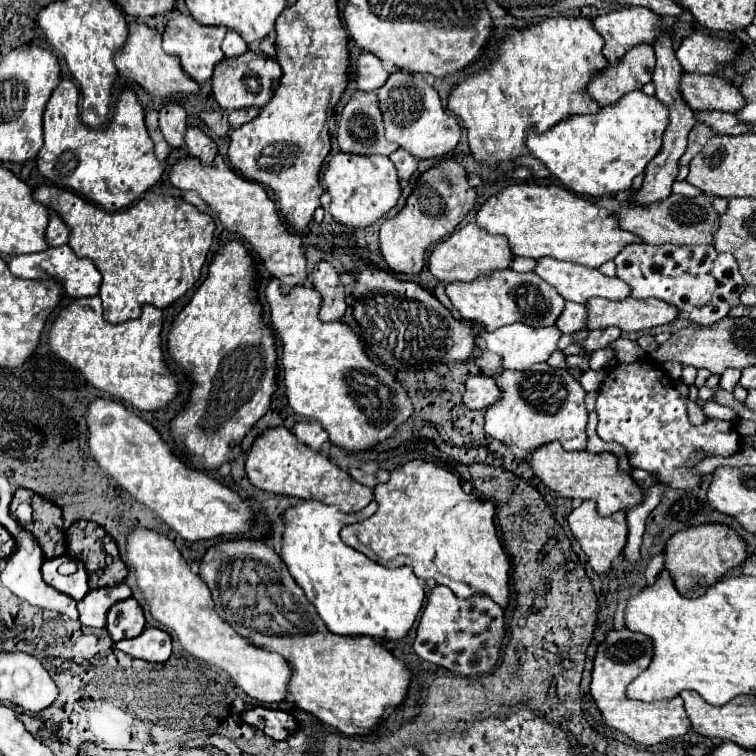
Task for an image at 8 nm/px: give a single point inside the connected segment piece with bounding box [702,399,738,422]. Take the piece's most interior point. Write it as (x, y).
(714, 410)

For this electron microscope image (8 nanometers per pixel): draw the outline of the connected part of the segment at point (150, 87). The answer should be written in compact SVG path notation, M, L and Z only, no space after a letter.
M128 24L128 38L122 48L114 54L114 64L128 82L138 82L152 96L168 96L174 92L198 92L198 82L194 82L180 66L180 60L162 50L162 34L146 24Z

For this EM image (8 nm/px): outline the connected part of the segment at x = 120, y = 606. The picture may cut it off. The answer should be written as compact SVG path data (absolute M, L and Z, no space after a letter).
M126 598L122 602L116 602L108 610L106 618L106 630L114 638L114 642L124 640L124 638L134 638L138 636L146 626L142 606L134 598Z

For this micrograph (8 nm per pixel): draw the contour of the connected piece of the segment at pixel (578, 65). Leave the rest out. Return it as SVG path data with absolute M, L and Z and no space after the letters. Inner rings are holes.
M552 16L538 24L522 26L522 28L506 28L504 40L498 42L498 50L488 66L466 76L458 82L448 96L448 110L462 118L468 130L468 142L472 156L476 160L490 160L492 164L500 160L512 160L520 154L526 154L526 130L536 126L538 132L548 130L556 122L572 114L590 114L600 106L598 102L586 94L586 82L590 80L590 70L598 66L606 66L606 58L602 54L602 36L590 26L588 18L572 18L572 16ZM490 136L494 140L494 150L486 150L482 140Z

